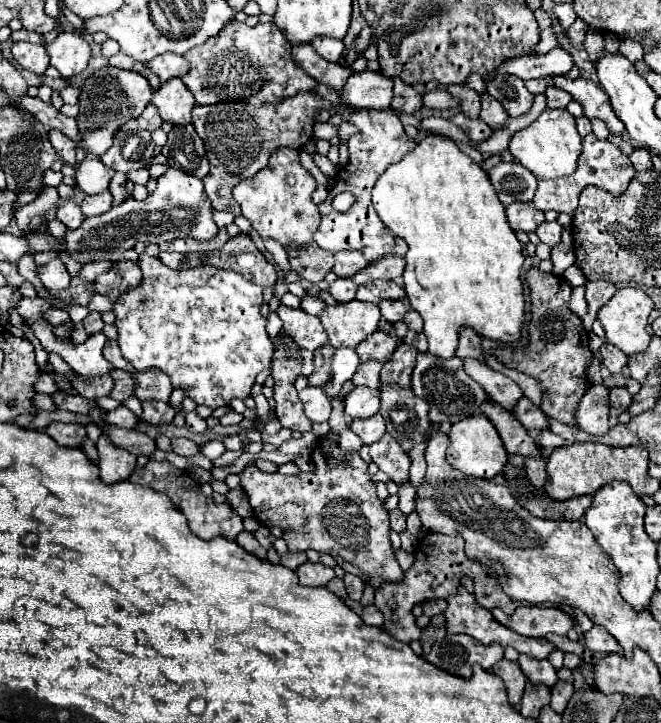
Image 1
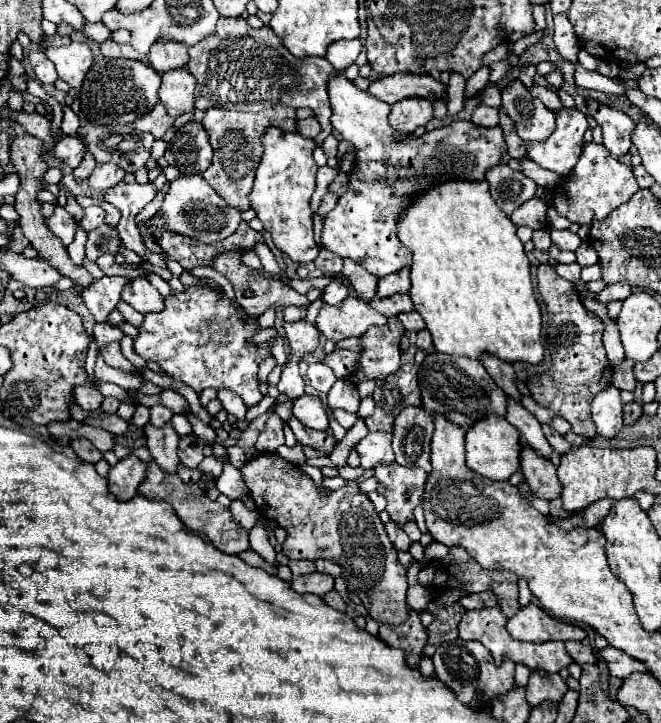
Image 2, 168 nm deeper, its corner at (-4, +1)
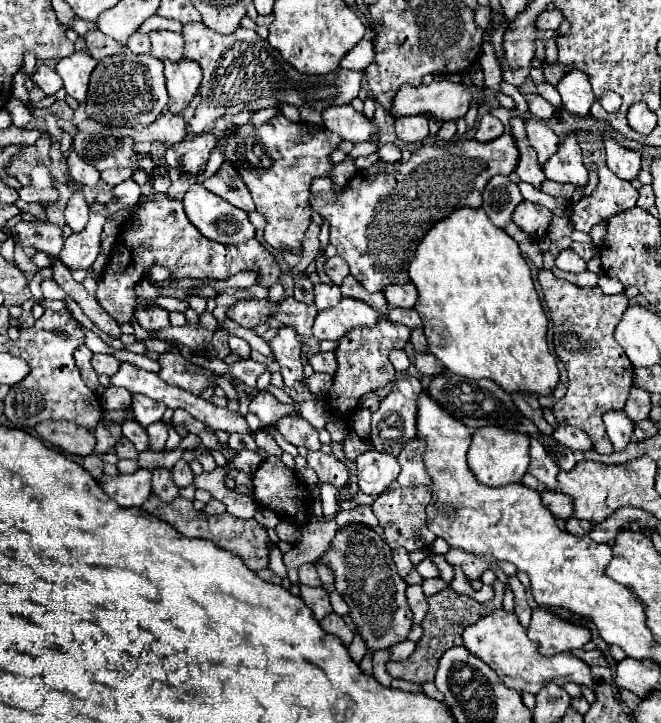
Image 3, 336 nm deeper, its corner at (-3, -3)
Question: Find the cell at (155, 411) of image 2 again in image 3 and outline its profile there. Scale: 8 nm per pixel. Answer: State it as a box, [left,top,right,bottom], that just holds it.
[147,422,169,452]

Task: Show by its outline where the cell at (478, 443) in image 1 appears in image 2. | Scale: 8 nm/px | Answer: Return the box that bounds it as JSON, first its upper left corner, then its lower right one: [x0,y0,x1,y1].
[466,416,520,480]

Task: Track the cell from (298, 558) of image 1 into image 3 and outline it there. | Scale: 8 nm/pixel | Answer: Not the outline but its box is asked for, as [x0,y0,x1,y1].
[299,564,321,586]

